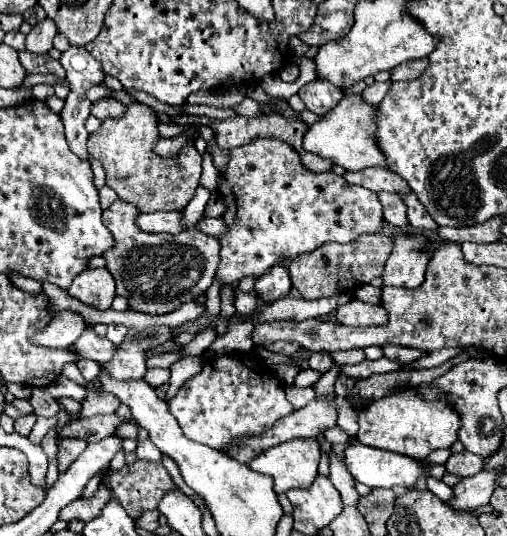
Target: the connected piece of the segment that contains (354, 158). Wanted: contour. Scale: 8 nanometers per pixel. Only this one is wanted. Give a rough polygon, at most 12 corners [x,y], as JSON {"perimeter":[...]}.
{"perimeter":[[345,96],[303,146],[345,170],[385,166],[375,106]]}

